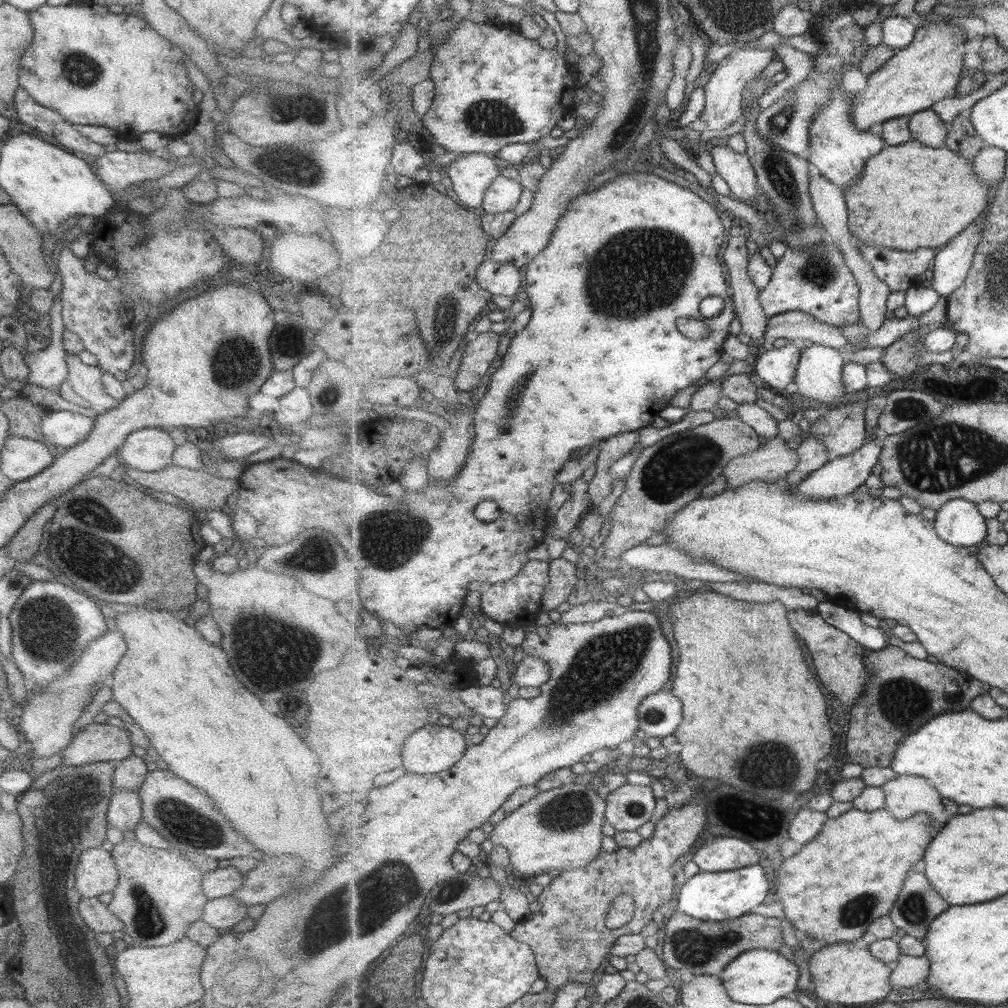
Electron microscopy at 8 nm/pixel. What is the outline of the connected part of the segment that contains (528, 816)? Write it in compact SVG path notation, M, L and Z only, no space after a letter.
M570 783L541 793L524 804L512 816L494 826L491 841L494 847L502 847L511 856L514 872L523 876L536 877L550 870L569 871L590 865L604 851L604 826L608 810L607 796L595 784Z

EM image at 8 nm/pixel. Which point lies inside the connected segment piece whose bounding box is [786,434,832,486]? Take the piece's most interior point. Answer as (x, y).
(814, 455)

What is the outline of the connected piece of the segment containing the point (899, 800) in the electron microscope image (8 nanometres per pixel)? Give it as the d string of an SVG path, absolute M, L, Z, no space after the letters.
M899 775L896 780L887 782L883 787L887 796L886 808L896 818L910 820L920 812L932 816L933 828L930 834L933 838L950 822L944 806L944 796L931 780L916 775Z

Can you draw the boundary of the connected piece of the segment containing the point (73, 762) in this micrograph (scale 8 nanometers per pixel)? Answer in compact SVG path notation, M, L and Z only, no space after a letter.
M89 723L77 732L67 748L59 754L62 756L60 765L80 766L92 762L120 761L132 756L132 743L127 729L119 728L109 723Z

